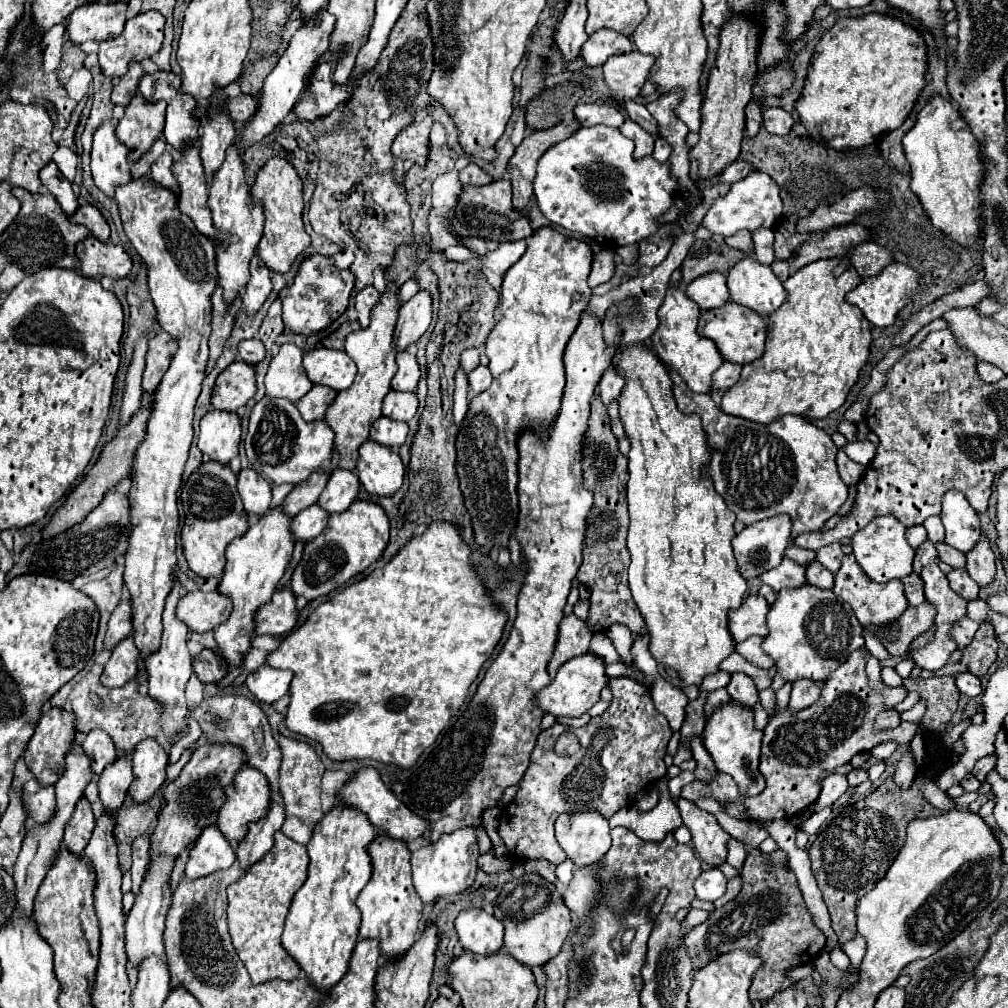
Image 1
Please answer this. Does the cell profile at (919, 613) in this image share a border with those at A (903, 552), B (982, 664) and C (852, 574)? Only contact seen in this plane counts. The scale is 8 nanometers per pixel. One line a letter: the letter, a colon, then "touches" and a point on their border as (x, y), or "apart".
A: apart
B: apart
C: touches (888, 623)

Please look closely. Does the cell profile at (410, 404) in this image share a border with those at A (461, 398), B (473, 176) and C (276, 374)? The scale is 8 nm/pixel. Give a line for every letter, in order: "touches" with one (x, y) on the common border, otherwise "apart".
A: apart
B: apart
C: apart

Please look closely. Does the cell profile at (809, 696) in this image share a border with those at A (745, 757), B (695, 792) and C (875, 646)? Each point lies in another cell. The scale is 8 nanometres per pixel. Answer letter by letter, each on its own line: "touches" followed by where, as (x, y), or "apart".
A: apart
B: touches (808, 705)
C: apart

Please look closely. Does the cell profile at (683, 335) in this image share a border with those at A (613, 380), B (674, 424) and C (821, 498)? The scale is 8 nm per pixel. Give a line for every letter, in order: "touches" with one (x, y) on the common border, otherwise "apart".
A: apart
B: touches (657, 355)
C: touches (684, 381)

